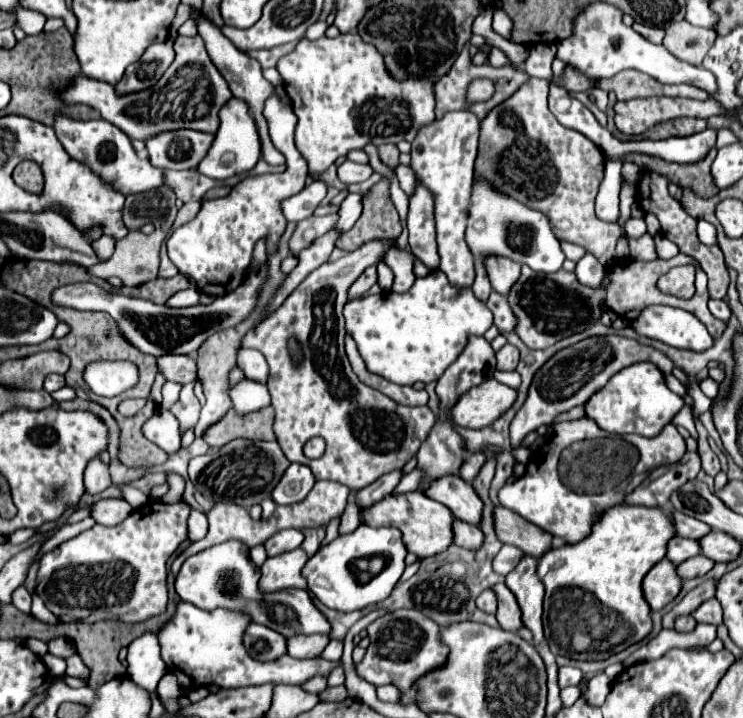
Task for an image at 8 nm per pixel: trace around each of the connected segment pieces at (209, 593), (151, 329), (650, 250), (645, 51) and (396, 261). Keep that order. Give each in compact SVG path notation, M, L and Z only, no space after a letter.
M224 543L212 545L188 561L184 561L180 573L176 575L178 595L204 609L228 609L250 615L254 623L270 627L280 635L310 635L310 633L330 633L328 619L314 607L312 597L304 589L282 589L276 593L260 591L260 567L252 563L250 549L244 543Z
M266 263L260 265L258 271L254 271L240 287L234 291L216 297L212 305L194 305L186 309L172 309L166 305L156 305L148 299L134 299L134 297L124 297L119 292L104 291L102 287L86 281L86 283L72 283L64 285L54 291L52 299L56 305L62 307L72 307L78 311L107 311L118 323L118 331L124 335L128 343L132 343L138 351L146 355L166 355L166 353L194 353L198 347L216 331L228 329L238 325L256 305L258 291L266 279Z
M644 233L638 239L628 237L628 245L630 245L630 259L646 259L652 261L656 259L656 251L654 251L654 239L652 235Z
M594 1L586 5L574 19L572 19L572 35L558 41L558 59L566 65L578 69L582 75L586 75L592 81L612 77L622 69L636 69L650 77L654 77L660 83L688 83L696 85L708 93L716 89L716 83L710 77L710 71L704 67L694 67L686 61L676 59L668 53L664 45L654 45L646 41L642 35L638 35L632 27L626 27L622 23L622 11L610 3Z
M392 245L384 253L382 261L394 271L394 287L392 289L396 293L408 291L412 287L414 279L416 279L416 275L414 275L414 261L416 261L416 257L412 253L408 253L408 251L400 249L398 245Z

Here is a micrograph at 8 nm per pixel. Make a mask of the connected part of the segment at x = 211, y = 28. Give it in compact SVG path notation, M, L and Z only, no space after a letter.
M192 11L192 17L198 21L198 33L202 35L204 43L206 43L206 49L208 49L208 55L212 57L212 61L216 63L218 71L224 75L224 79L228 81L230 85L230 91L236 99L242 99L246 105L248 105L248 111L250 115L254 117L256 121L256 127L258 127L258 133L260 133L260 143L262 143L262 159L268 163L268 165L284 165L286 159L284 155L280 155L280 151L272 145L270 141L270 135L268 135L268 123L266 123L266 117L262 115L262 109L264 109L264 101L274 93L274 85L270 85L264 77L262 77L262 67L256 59L252 59L250 55L244 55L242 51L236 51L232 47L232 43L228 43L222 35L220 35L220 29L208 19L204 17L200 11Z

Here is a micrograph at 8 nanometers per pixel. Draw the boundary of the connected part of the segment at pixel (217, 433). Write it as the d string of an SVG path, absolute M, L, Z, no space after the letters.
M264 407L264 409L254 411L252 415L244 415L244 417L236 417L236 415L232 415L232 411L228 411L220 423L212 425L204 433L204 441L210 447L224 447L232 439L272 441L276 437L272 431L272 419L274 419L272 407Z

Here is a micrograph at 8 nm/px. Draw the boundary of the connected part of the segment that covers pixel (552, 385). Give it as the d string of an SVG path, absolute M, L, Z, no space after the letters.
M616 333L588 337L584 341L578 341L570 347L564 347L558 353L554 353L544 363L544 367L540 367L534 373L534 379L528 389L528 397L512 419L512 425L510 425L512 447L520 447L520 441L530 431L538 429L540 425L546 425L548 431L554 431L554 419L560 413L586 403L588 395L594 395L598 389L602 389L614 373L628 367L630 363L638 363L638 361L656 363L664 375L670 375L674 369L674 363L662 351L648 347L648 345L640 345L636 339L628 339L628 337L622 337Z

